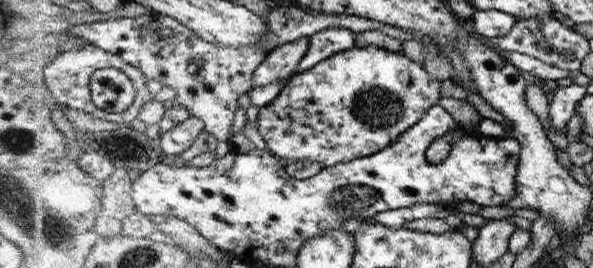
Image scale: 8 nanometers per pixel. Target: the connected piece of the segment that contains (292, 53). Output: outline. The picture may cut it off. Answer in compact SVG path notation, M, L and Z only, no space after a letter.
M300 38L298 41L282 44L270 53L266 61L257 69L255 75L255 85L274 85L280 83L295 73L295 69L305 57L306 50L309 49L309 38Z

